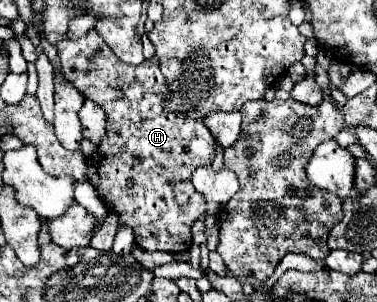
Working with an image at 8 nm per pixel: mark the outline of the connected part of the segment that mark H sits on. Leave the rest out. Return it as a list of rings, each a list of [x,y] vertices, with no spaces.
[[[89,31],[87,35],[83,35],[79,41],[69,41],[69,39],[63,39],[57,43],[57,51],[59,51],[59,57],[61,57],[61,67],[63,67],[63,75],[65,79],[69,79],[77,89],[79,93],[83,93],[87,99],[95,101],[97,105],[103,107],[105,115],[107,115],[107,135],[103,137],[101,145],[97,147],[97,153],[91,155],[91,159],[87,159],[89,163],[89,175],[91,175],[91,185],[97,189],[97,195],[105,201],[107,207],[111,207],[115,213],[119,213],[121,217],[121,225],[129,225],[133,231],[135,231],[135,245],[139,245],[141,249],[145,251],[167,251],[167,253],[181,253],[181,251],[187,251],[191,247],[191,223],[203,215],[203,197],[195,191],[195,187],[191,185],[191,173],[201,167],[201,165],[211,165],[213,163],[213,157],[215,157],[215,141],[211,139],[211,133],[207,131],[207,127],[203,125],[203,121],[195,121],[195,119],[183,119],[183,115],[175,115],[175,113],[167,113],[163,109],[163,103],[167,101],[167,85],[163,81],[163,75],[159,71],[159,63],[157,59],[147,59],[143,61],[141,65],[129,65],[129,63],[123,63],[119,61],[113,51],[103,43],[103,39],[97,35],[97,31]]]

